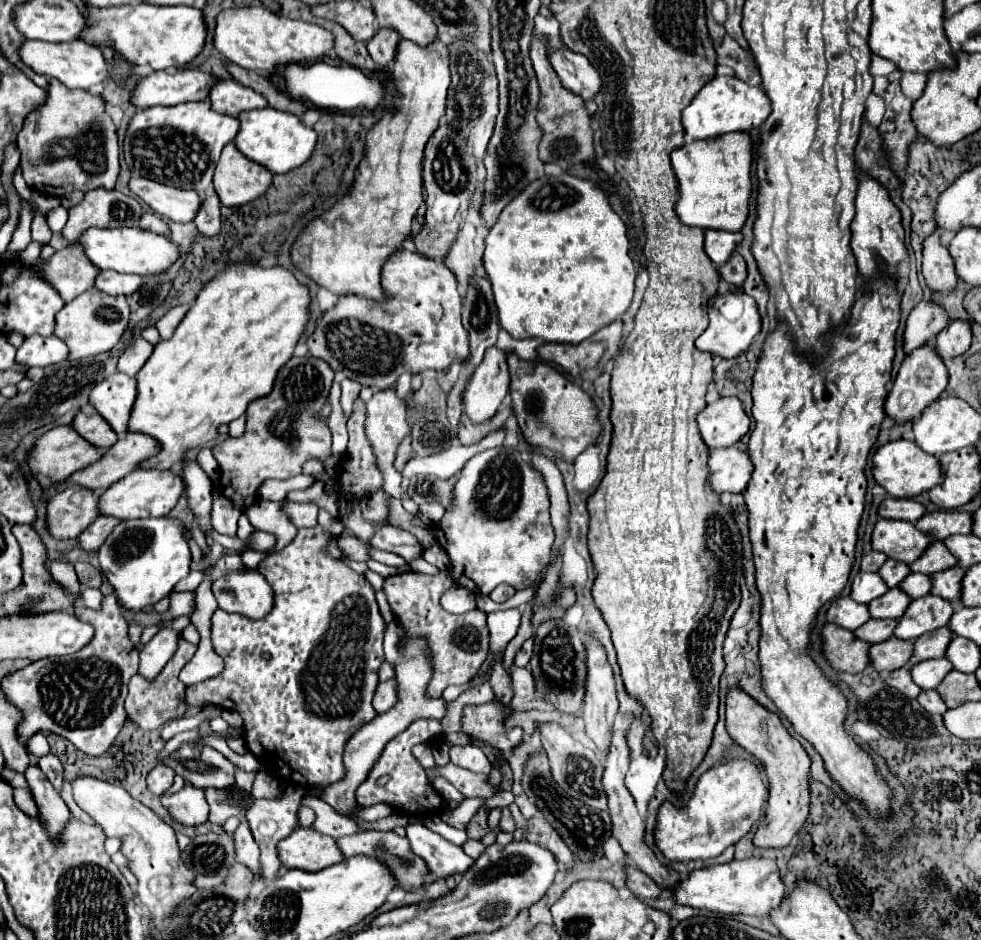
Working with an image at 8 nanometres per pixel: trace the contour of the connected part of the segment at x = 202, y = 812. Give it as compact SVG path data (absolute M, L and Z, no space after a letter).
M186 785L172 797L162 797L162 805L180 825L196 827L208 821L208 803L204 799L204 791L192 785Z

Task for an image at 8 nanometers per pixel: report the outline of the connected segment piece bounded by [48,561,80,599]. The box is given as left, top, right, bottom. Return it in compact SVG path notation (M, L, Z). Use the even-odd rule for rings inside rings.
M54 561L48 565L48 571L52 575L52 579L56 579L56 583L60 583L60 587L64 587L68 591L68 595L72 595L74 599L80 597L80 583L74 571L74 565L64 563L64 561Z

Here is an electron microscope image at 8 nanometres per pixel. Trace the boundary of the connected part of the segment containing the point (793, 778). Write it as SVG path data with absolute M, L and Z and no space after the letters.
M732 687L726 699L726 729L730 737L746 751L754 753L754 757L764 765L768 783L770 783L770 797L766 803L766 815L762 825L754 835L754 845L758 847L784 847L792 841L792 837L800 831L808 817L808 773L810 773L810 759L802 745L782 727L782 721L776 713L766 711L758 705L752 697L742 693L740 689Z

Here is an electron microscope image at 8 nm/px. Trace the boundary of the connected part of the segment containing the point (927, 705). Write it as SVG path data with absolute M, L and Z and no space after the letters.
M932 689L932 691L922 691L922 693L918 695L918 701L920 701L920 705L922 705L926 711L930 711L930 713L940 713L940 715L944 715L944 711L948 709L946 703L940 699L940 693L936 693L934 689Z

